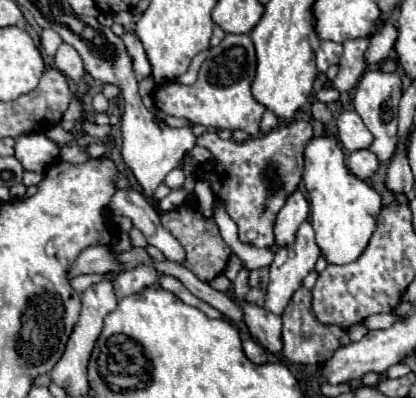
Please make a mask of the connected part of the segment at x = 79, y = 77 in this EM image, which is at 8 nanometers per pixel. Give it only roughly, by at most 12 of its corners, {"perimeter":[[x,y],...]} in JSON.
{"perimeter":[[63,43],[55,53],[55,67],[79,85],[89,89],[79,53]]}

